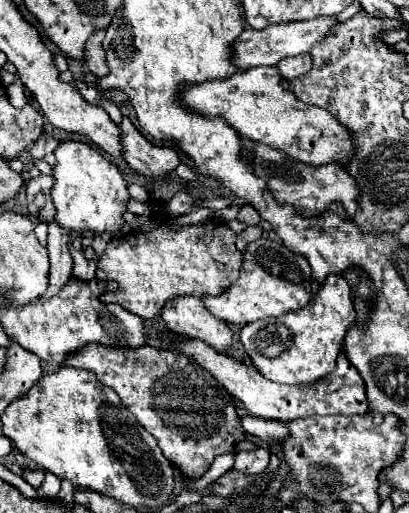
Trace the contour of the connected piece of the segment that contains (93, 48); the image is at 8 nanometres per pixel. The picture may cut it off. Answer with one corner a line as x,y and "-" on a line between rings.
95,32
95,36
91,36
91,40
87,40
87,48
85,48
85,62
87,68
95,74
95,76
105,76
107,64
105,64
105,52
101,48
101,40
103,40
105,32

